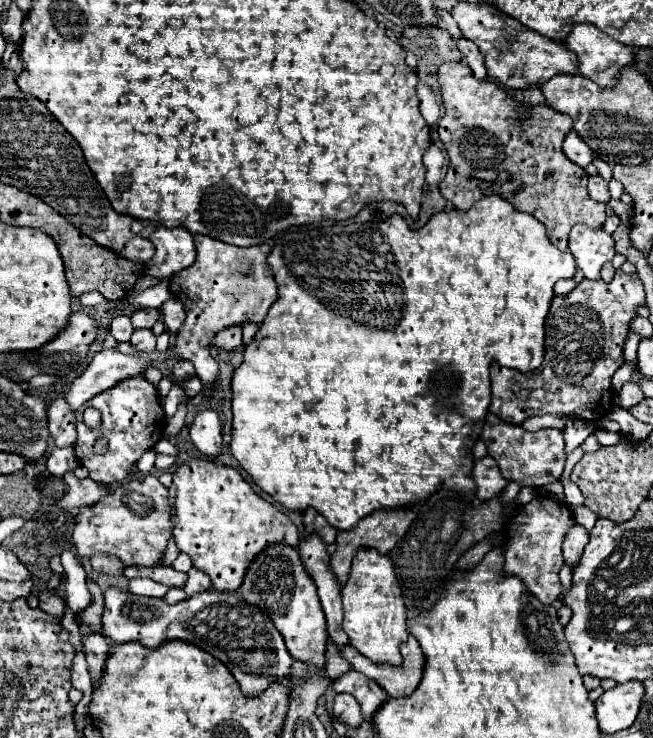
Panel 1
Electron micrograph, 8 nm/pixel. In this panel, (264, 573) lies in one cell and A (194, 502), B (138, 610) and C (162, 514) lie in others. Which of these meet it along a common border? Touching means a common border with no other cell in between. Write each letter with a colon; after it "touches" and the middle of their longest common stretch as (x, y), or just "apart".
A: touches (259, 554)
B: touches (271, 621)
C: apart

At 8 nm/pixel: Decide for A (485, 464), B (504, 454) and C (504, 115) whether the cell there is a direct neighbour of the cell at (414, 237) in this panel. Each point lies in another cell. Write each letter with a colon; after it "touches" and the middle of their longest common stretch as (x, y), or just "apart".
A: touches (474, 480)
B: touches (482, 427)
C: touches (519, 211)

